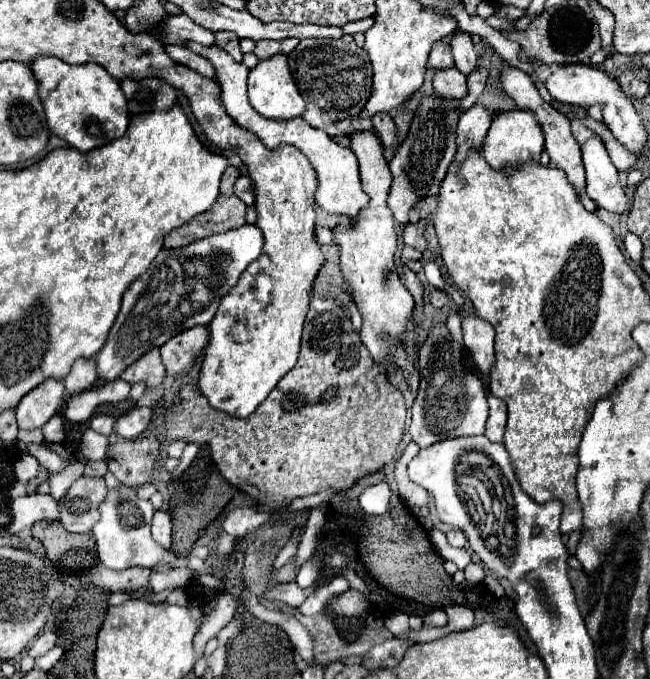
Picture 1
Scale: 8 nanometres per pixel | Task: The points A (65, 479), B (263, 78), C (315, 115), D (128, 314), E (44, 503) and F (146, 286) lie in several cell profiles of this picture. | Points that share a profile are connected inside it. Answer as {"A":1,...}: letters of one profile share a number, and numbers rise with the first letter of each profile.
{"A":1,"B":2,"C":3,"D":4,"E":5,"F":4}

